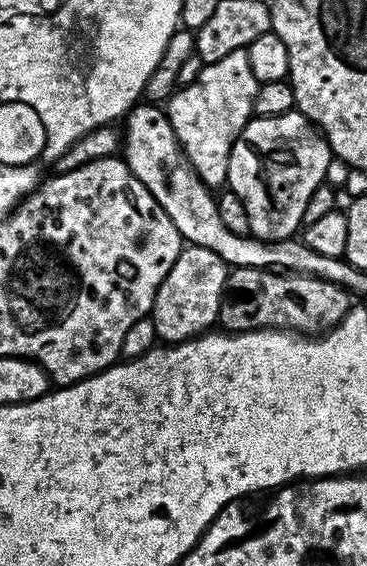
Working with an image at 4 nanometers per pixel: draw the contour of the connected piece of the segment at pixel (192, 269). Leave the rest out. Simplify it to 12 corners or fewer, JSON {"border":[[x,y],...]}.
{"border":[[184,247],[149,316],[163,343],[218,322],[229,267]]}

